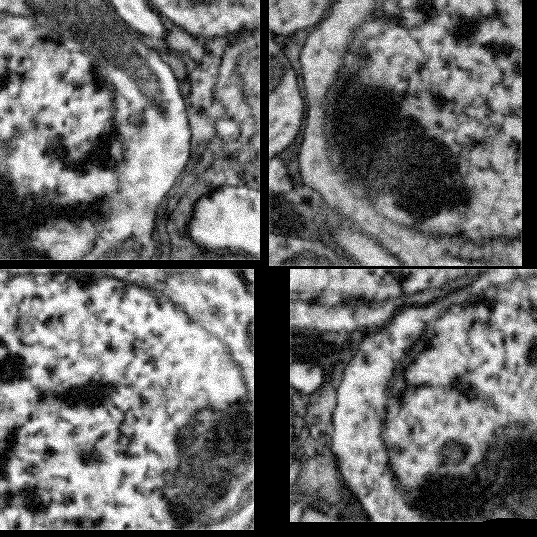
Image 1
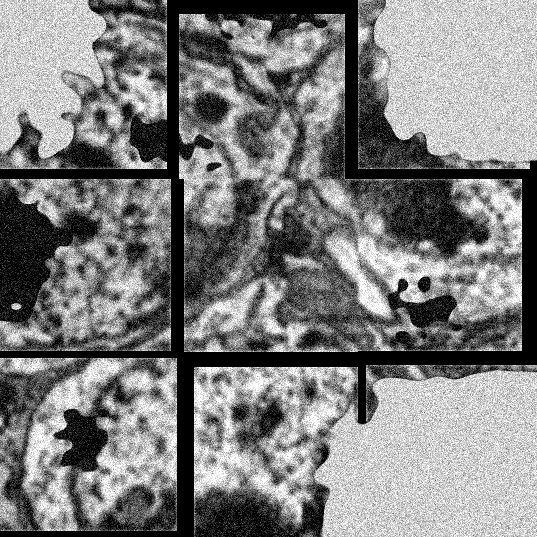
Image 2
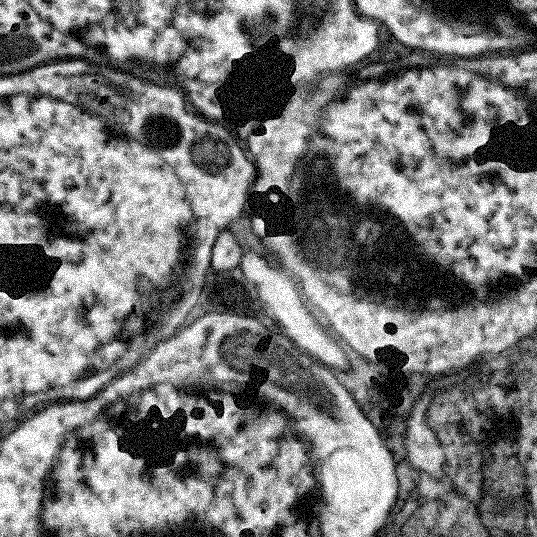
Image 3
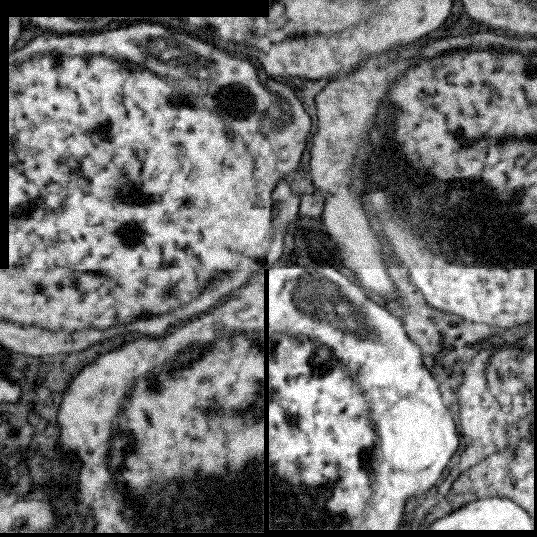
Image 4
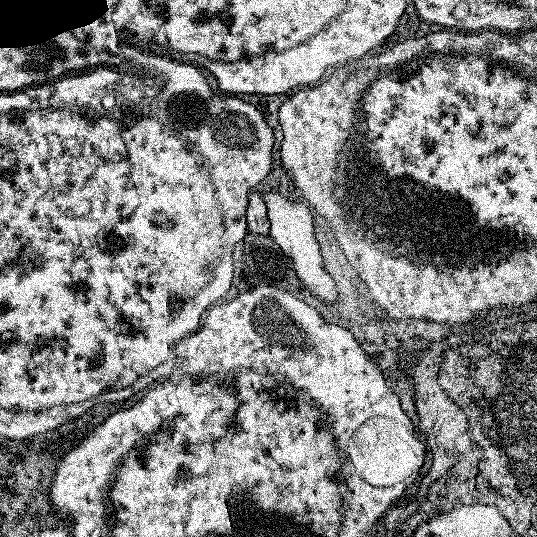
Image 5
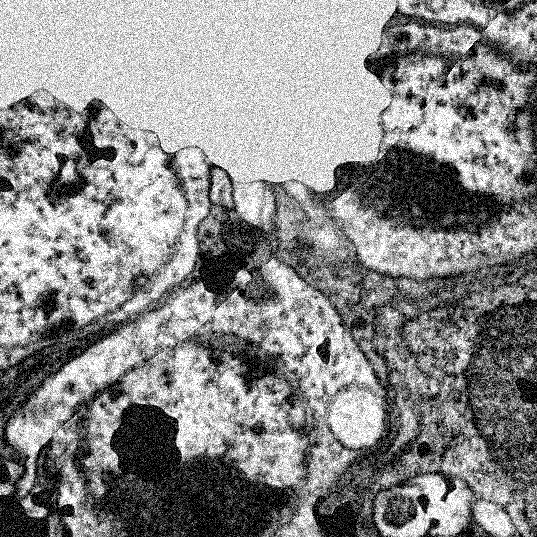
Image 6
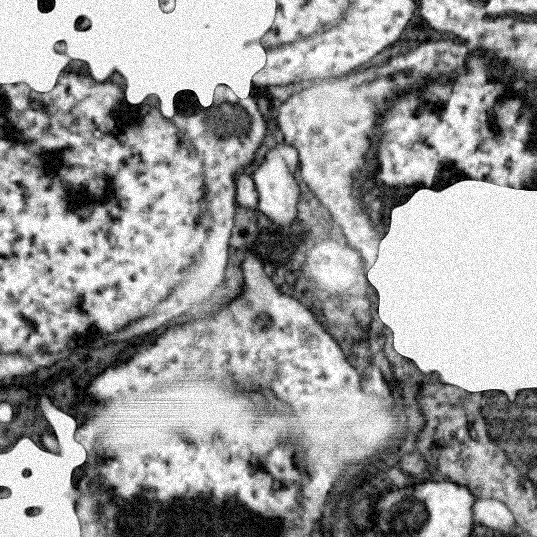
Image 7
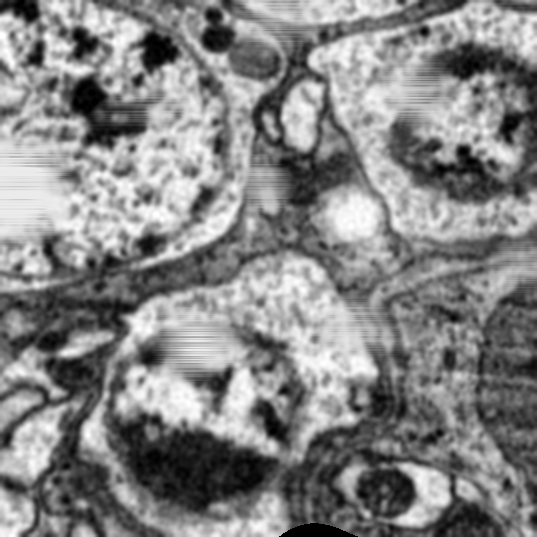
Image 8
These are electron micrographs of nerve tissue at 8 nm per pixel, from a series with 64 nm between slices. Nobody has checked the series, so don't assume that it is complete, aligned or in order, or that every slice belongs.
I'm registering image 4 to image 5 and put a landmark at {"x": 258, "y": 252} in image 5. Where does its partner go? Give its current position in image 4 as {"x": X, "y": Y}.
{"x": 309, "y": 230}

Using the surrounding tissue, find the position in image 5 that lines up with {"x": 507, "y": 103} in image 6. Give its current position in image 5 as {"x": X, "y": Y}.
{"x": 517, "y": 131}

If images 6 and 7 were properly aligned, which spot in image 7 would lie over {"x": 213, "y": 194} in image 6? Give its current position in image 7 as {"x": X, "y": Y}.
{"x": 244, "y": 206}

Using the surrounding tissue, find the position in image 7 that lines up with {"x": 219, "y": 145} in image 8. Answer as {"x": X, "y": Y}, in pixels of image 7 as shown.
{"x": 195, "y": 207}

